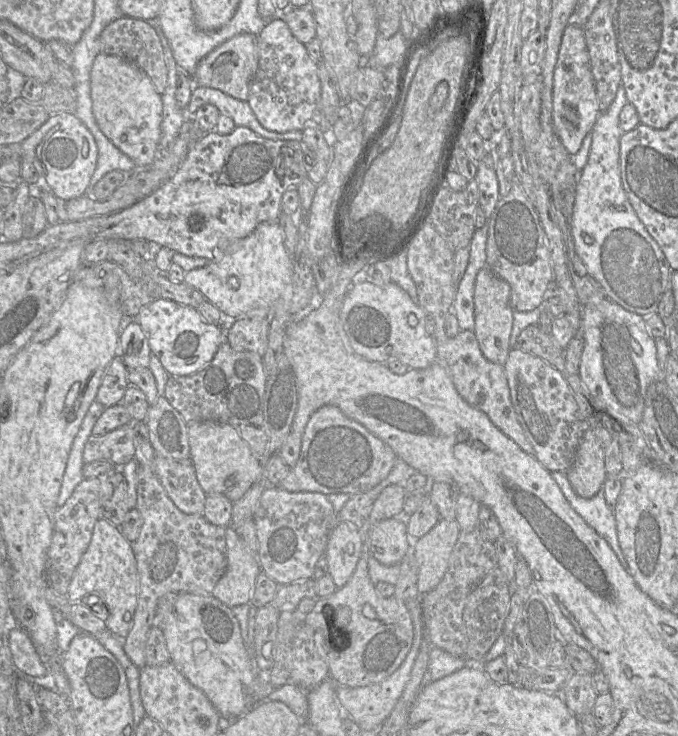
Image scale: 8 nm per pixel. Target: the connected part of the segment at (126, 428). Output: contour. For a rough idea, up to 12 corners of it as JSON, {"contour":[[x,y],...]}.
{"contour":[[133,420],[91,435],[84,464],[107,460],[121,468],[135,459]]}

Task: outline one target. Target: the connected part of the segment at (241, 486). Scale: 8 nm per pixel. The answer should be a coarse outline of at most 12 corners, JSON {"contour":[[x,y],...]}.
{"contour":[[188,423],[206,494],[235,502],[263,477],[230,424]]}

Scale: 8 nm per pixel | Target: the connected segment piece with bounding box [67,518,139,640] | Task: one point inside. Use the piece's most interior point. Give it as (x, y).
(108, 566)

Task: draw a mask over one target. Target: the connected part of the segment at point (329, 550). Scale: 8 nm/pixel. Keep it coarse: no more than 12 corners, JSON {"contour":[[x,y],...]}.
{"contour":[[339,521],[325,551],[337,588],[350,580],[361,553],[361,530]]}

